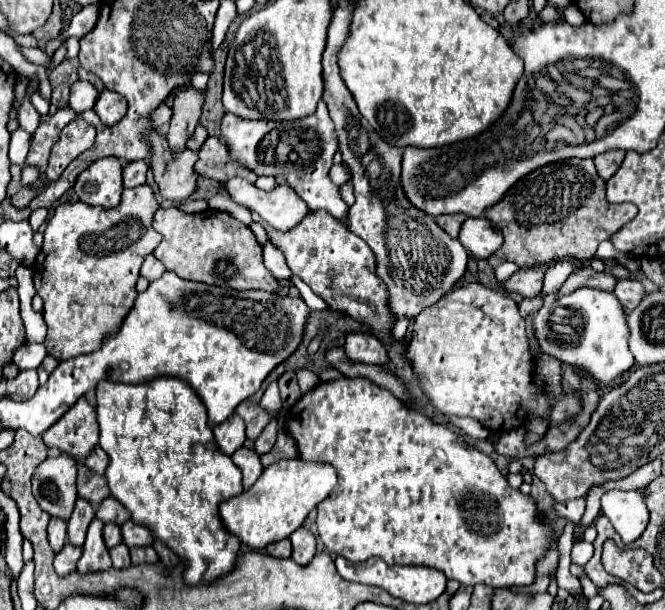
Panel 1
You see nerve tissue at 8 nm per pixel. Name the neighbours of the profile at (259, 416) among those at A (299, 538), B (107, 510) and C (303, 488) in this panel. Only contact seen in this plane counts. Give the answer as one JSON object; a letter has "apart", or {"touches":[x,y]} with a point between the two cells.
{"A":"apart","B":"apart","C":"apart"}

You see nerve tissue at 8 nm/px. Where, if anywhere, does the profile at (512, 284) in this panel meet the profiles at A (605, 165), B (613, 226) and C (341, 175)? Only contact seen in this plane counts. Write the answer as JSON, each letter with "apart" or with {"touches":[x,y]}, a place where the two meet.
{"A":"apart","B":{"touches":[532,266]},"C":"apart"}

